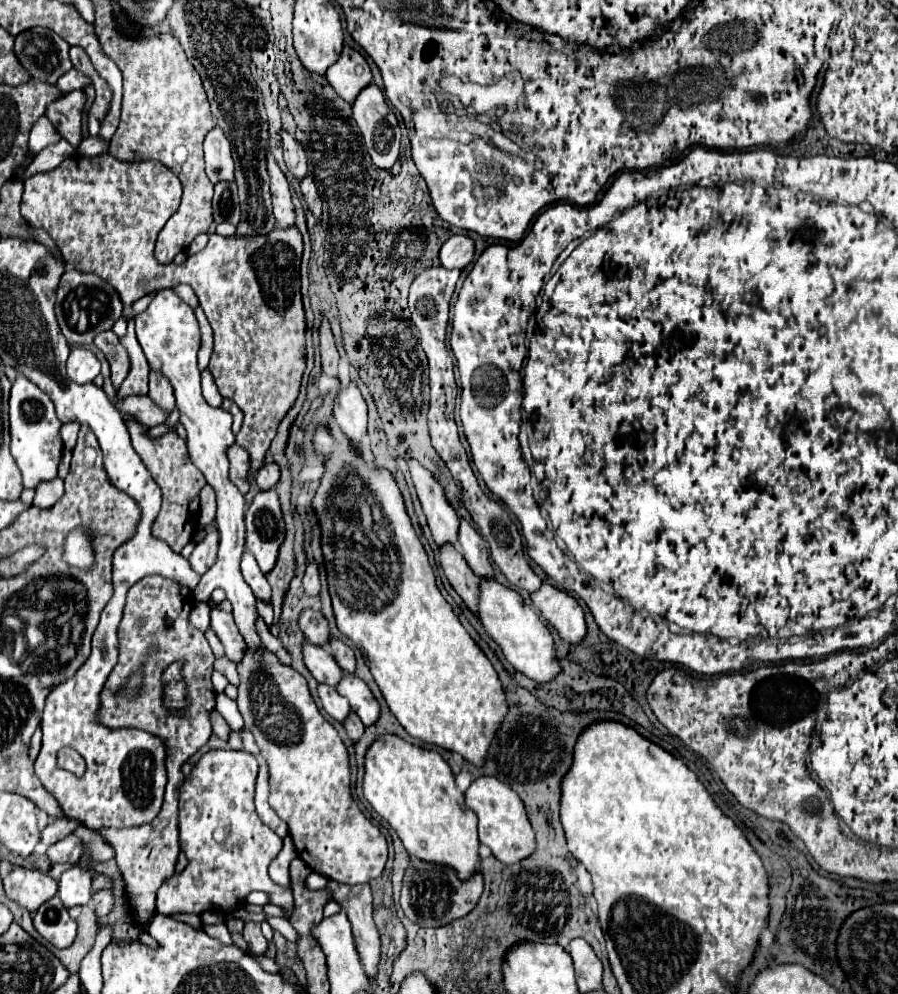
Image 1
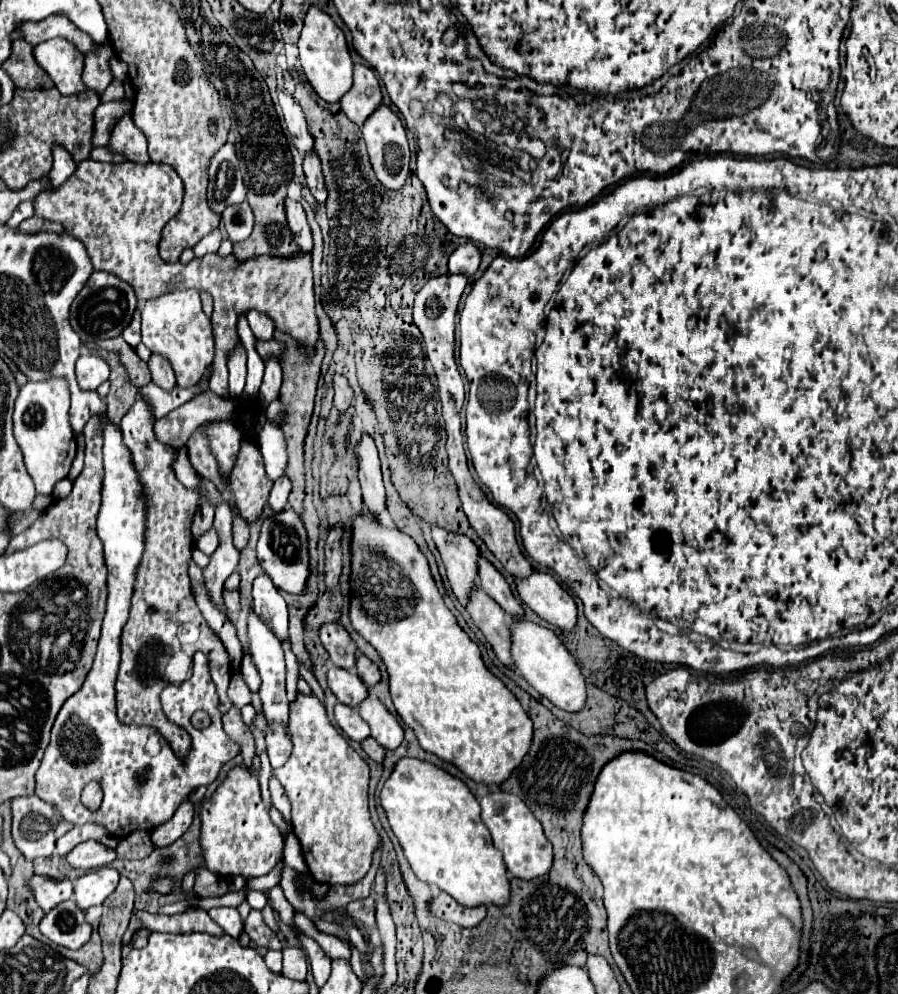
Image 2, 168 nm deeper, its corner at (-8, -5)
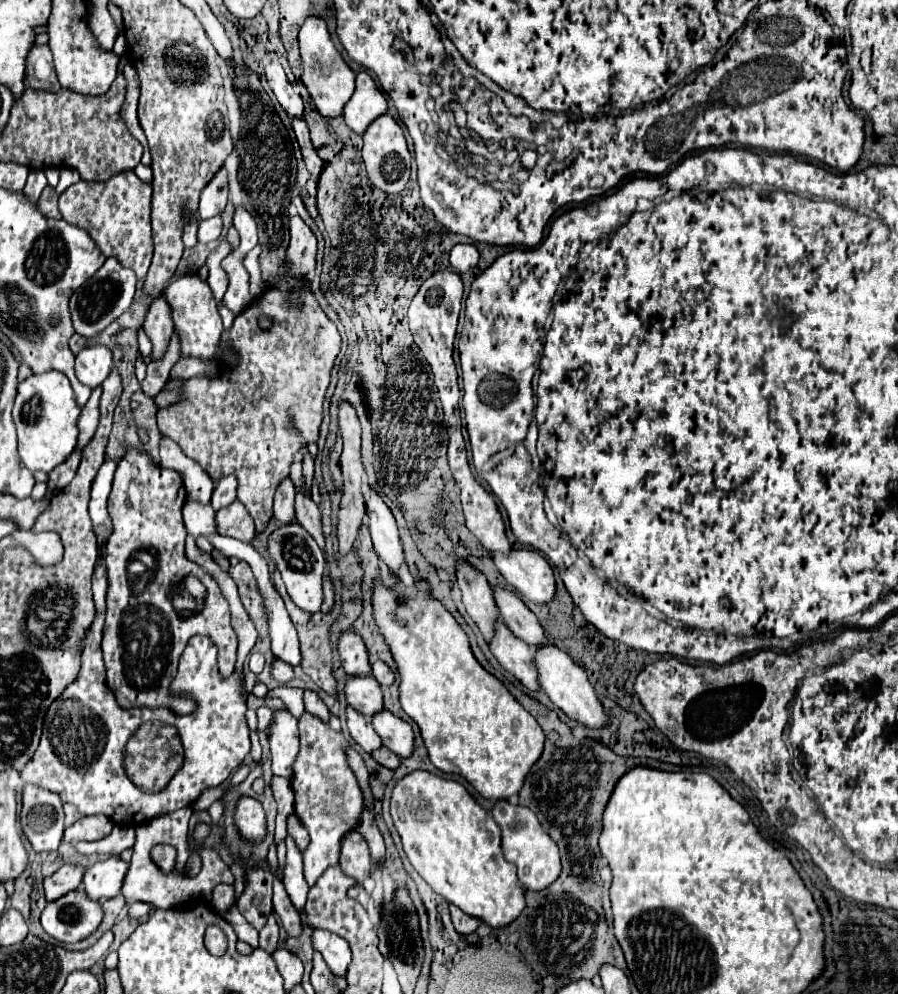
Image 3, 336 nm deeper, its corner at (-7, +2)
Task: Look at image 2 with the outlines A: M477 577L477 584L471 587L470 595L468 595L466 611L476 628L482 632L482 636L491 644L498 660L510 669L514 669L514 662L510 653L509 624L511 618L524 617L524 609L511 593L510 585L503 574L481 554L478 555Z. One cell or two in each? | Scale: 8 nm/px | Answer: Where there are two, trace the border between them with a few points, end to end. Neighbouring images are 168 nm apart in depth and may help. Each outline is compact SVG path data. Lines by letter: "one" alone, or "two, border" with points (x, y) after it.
A: two, border (477, 584), (502, 607), (510, 618)

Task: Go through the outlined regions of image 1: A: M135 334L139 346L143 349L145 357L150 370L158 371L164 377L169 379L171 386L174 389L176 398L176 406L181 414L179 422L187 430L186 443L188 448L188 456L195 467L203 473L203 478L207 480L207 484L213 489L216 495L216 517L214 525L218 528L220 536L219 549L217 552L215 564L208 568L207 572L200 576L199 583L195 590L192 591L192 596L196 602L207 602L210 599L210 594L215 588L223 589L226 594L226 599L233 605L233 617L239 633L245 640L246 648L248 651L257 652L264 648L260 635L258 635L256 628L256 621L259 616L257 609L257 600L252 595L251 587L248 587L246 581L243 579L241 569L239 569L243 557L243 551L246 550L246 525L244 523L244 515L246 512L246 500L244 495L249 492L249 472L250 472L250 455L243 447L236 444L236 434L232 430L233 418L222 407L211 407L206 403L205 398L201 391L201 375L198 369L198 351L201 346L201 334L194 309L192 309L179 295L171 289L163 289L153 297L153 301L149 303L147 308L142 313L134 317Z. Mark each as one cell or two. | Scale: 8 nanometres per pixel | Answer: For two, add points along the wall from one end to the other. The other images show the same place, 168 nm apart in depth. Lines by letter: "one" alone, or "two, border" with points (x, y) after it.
A: two, border (235, 444), (226, 451), (229, 461), (228, 476), (243, 495)

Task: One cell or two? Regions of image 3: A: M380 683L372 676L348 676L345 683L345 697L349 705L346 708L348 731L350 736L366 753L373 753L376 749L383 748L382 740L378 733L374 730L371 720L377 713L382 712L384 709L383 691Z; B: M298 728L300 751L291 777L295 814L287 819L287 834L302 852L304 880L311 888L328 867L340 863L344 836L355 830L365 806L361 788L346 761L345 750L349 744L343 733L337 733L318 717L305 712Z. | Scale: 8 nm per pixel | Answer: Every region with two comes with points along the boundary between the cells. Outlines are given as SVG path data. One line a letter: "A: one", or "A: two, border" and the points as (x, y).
A: two, border (349, 707), (357, 710), (370, 720)
B: two, border (295, 814), (299, 823), (307, 831), (310, 840), (302, 852)

